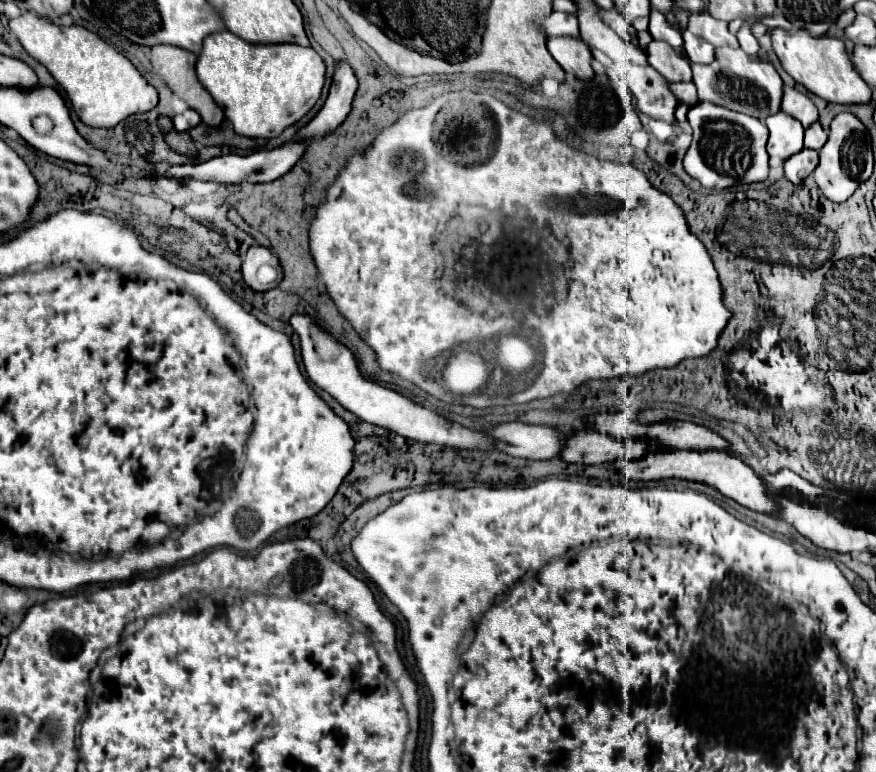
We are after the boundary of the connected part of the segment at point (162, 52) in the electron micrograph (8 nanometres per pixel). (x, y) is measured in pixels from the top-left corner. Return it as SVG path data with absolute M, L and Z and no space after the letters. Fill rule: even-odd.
M156 45L156 47L152 47L152 57L150 57L152 69L154 69L156 73L160 73L160 75L168 81L170 89L172 89L180 99L184 99L194 111L198 111L198 113L202 115L202 121L204 121L206 125L218 127L218 125L222 123L222 119L224 119L224 111L216 105L216 101L212 99L212 95L210 95L210 93L204 89L204 85L198 81L196 69L194 69L196 59L198 59L198 57L196 57L194 53L190 53L190 51L186 51L186 49L180 49L180 47L174 47L174 45Z

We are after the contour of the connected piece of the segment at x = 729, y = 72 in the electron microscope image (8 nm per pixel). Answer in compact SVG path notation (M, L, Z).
M718 47L716 59L710 65L692 63L692 79L698 87L698 101L712 101L724 105L726 109L746 113L764 121L768 115L780 111L782 101L782 79L772 67L772 63L752 59L742 49Z

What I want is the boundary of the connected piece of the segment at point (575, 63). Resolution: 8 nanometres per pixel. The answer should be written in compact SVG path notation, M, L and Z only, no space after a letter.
M554 37L546 41L546 47L554 57L554 61L566 73L572 73L574 77L584 81L594 77L594 71L590 67L590 61L592 61L590 49L578 37Z

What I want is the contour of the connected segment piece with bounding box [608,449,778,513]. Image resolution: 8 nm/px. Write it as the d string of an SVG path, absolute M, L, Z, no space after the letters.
M708 449L708 451L650 451L646 457L640 459L618 459L614 463L608 463L612 469L622 473L624 477L632 481L658 481L658 479L688 479L688 481L700 481L716 491L732 497L744 507L750 507L760 513L774 513L778 505L768 499L768 491L764 481L756 471L752 471L742 459L728 451Z

